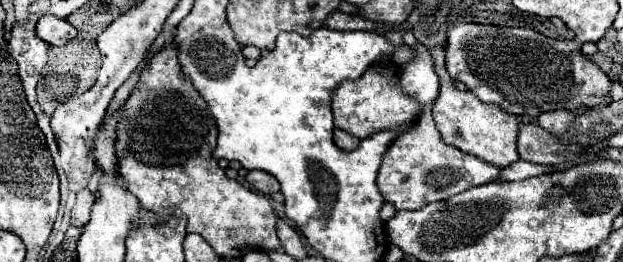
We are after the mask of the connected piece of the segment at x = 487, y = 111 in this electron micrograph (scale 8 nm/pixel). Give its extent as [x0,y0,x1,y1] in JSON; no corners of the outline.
[430,47,518,168]

